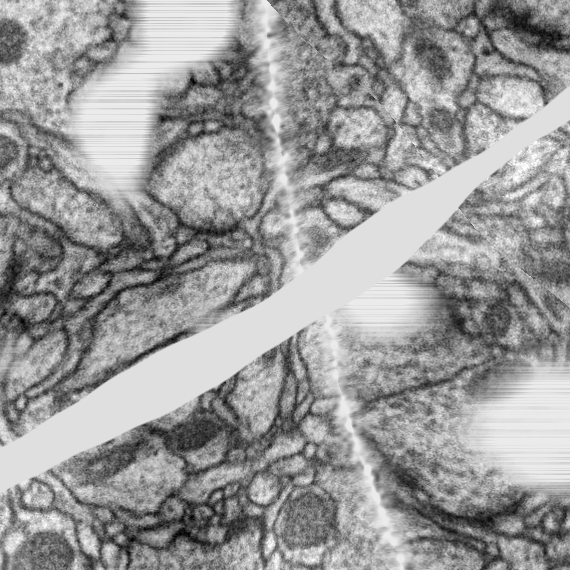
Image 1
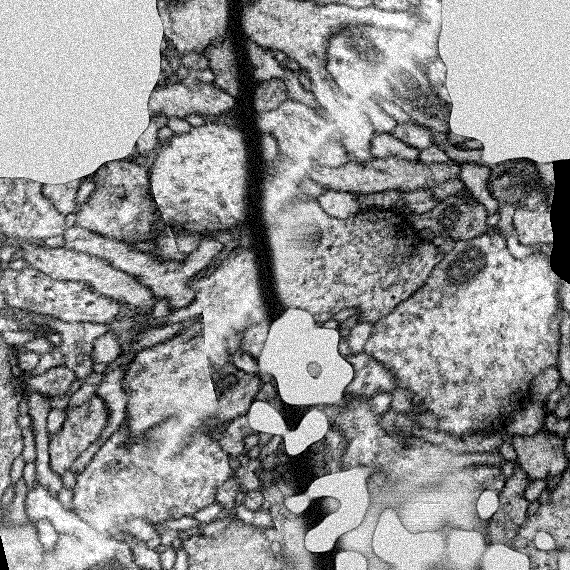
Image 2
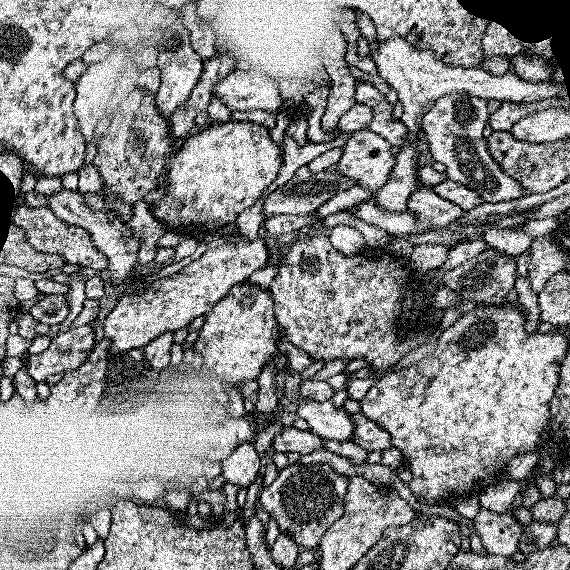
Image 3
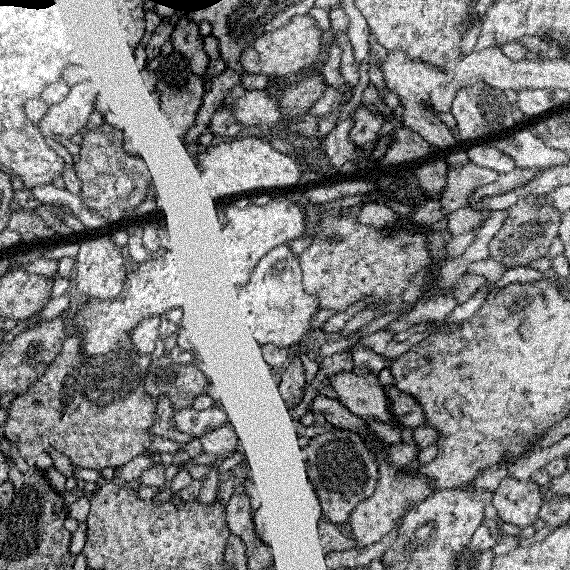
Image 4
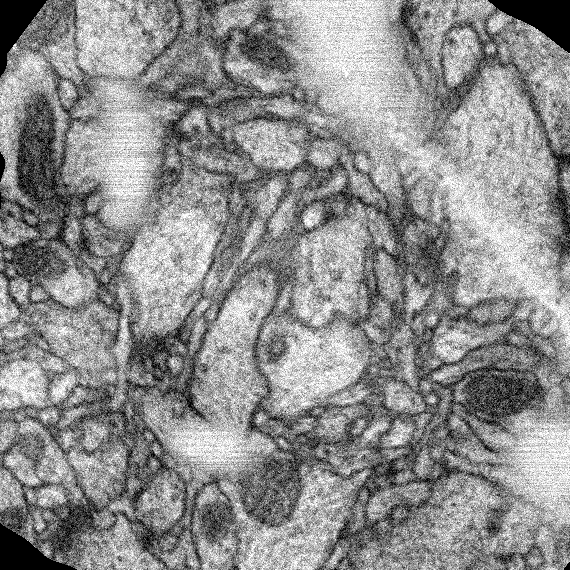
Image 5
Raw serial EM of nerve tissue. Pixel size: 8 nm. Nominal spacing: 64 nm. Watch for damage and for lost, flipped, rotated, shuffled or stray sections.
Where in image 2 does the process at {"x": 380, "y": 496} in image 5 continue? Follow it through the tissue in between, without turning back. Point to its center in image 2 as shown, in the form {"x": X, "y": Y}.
{"x": 253, "y": 499}

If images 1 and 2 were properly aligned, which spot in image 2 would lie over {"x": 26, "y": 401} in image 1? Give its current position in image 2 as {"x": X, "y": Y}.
{"x": 73, "y": 474}

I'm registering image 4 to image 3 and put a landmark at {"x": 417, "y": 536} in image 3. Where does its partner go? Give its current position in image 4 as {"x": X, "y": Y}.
{"x": 440, "y": 519}

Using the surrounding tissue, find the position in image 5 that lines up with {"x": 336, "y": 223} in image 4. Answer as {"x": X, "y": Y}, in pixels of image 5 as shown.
{"x": 294, "y": 252}

